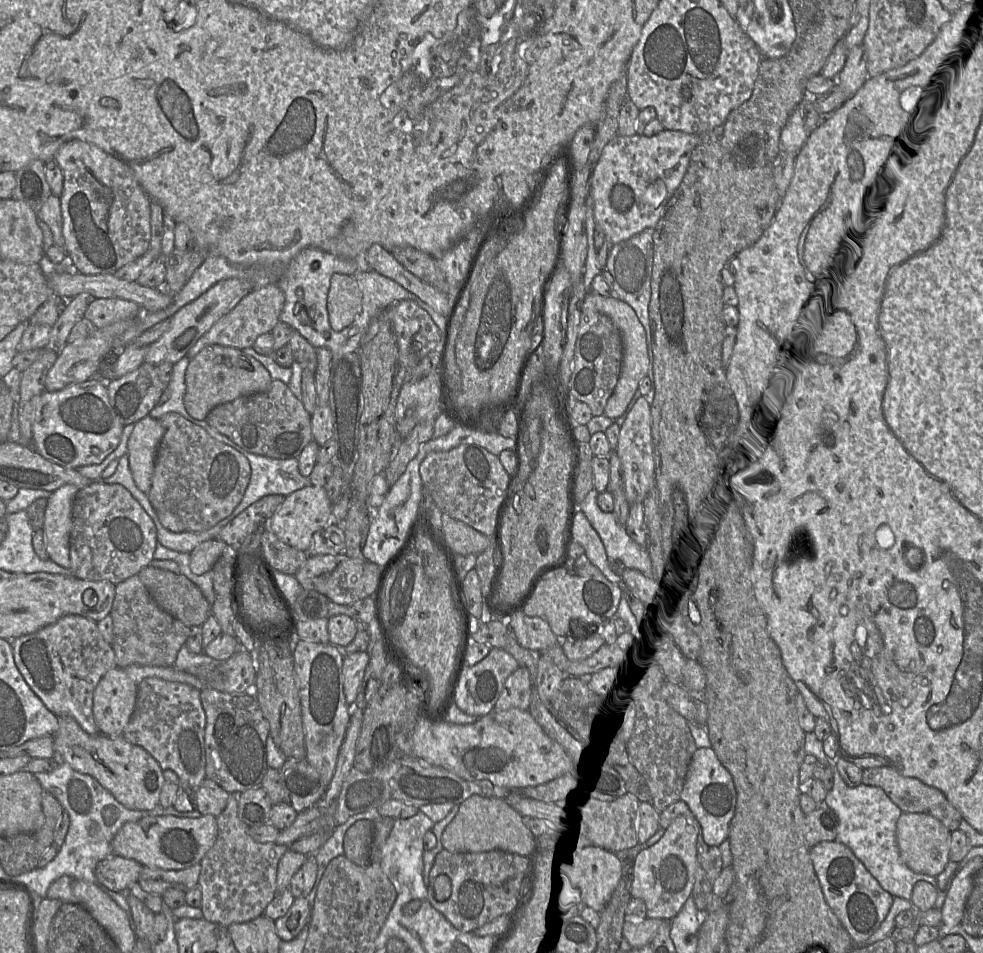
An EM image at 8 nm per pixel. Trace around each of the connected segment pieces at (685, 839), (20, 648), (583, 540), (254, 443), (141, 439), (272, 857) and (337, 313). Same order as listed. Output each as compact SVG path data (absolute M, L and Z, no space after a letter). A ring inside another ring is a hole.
M684 816L677 817L665 830L662 838L654 845L641 850L633 864L631 897L640 898L646 904L647 917L670 921L674 918L686 900L691 897L697 865L697 830Z
M66 615L35 633L16 638L13 656L27 684L52 713L72 717L90 735L100 733L93 717L94 690L102 677L117 666L112 646L105 642L95 621Z
M580 510L577 512L573 524L573 541L584 548L589 562L596 566L610 582L616 584L621 590L625 589L626 584L621 576L617 576L610 570L605 548L598 533Z
M272 380L270 388L265 392L241 396L214 407L206 421L248 452L273 459L298 458L304 447L313 440L311 415L305 410L302 400L296 398L288 385L280 380Z
M149 415L135 423L128 440L128 461L136 486L148 494L159 444L164 435L164 428L158 419Z
M230 794L227 805L217 817L218 836L204 855L198 887L202 892L203 918L225 927L244 923L264 914L277 893L277 867L289 846L259 843L248 834L248 828L238 816L238 795Z
M334 273L327 296L327 311L331 328L341 331L349 326L360 312L362 291L351 275Z

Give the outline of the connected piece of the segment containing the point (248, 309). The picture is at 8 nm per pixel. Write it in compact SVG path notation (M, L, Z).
M275 283L251 290L230 312L220 318L197 340L195 345L188 351L187 357L190 360L209 345L229 346L240 350L252 347L258 336L271 333L274 326L280 321L279 316L284 303L284 292Z

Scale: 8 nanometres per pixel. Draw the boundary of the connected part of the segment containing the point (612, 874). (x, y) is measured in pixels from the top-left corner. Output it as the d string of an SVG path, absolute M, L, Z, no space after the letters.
M596 844L580 849L571 878L580 890L582 905L600 913L617 888L621 873L616 853Z

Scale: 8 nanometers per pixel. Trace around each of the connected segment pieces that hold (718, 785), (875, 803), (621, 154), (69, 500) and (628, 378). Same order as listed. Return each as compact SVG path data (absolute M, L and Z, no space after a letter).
M711 747L698 748L694 752L680 799L687 804L701 825L706 844L719 847L729 839L729 827L736 809L736 789L730 772Z
M813 732L805 733L805 752L815 756L818 761L831 767L834 784L827 792L824 805L831 808L838 816L839 828L835 841L841 842L851 849L853 854L864 864L870 874L879 882L882 888L893 897L911 900L914 885L918 881L926 881L937 890L944 890L958 871L958 863L949 861L942 873L937 877L919 874L912 871L901 859L896 839L896 825L902 810L889 798L879 786L860 784L848 786L841 777L835 762L825 754L823 742Z
M665 129L651 137L639 134L617 135L608 142L593 167L590 181L596 225L603 230L608 241L617 244L647 228L655 228L664 215L669 200L680 186L688 169L691 153L699 143L700 136L697 134Z
M66 484L52 492L47 499L43 530L49 559L70 569L70 536L72 508L79 489Z
M593 290L588 291L588 293L593 294L596 309L608 316L615 323L622 338L623 358L619 379L604 408L604 415L615 420L623 414L635 392L638 390L640 381L647 376L649 356L646 333L635 311L628 303L616 297L602 296Z

